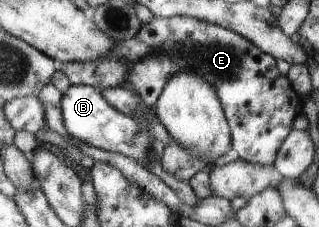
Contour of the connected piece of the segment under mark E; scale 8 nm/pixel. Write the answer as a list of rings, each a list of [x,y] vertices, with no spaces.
[[[156,17],[150,23],[142,24],[139,33],[126,41],[120,42],[119,48],[108,59],[96,61],[78,61],[61,64],[62,71],[71,85],[84,85],[95,89],[128,86],[133,88],[139,97],[145,101],[146,107],[154,109],[163,93],[164,85],[172,78],[172,73],[190,71],[200,73],[211,82],[218,91],[220,102],[226,113],[227,122],[230,123],[231,150],[236,153],[237,160],[250,161],[258,165],[275,164],[279,149],[283,146],[284,139],[293,130],[293,125],[302,105],[300,95],[292,89],[290,81],[276,69],[276,61],[270,54],[263,53],[254,43],[239,34],[218,25],[192,17]]]

